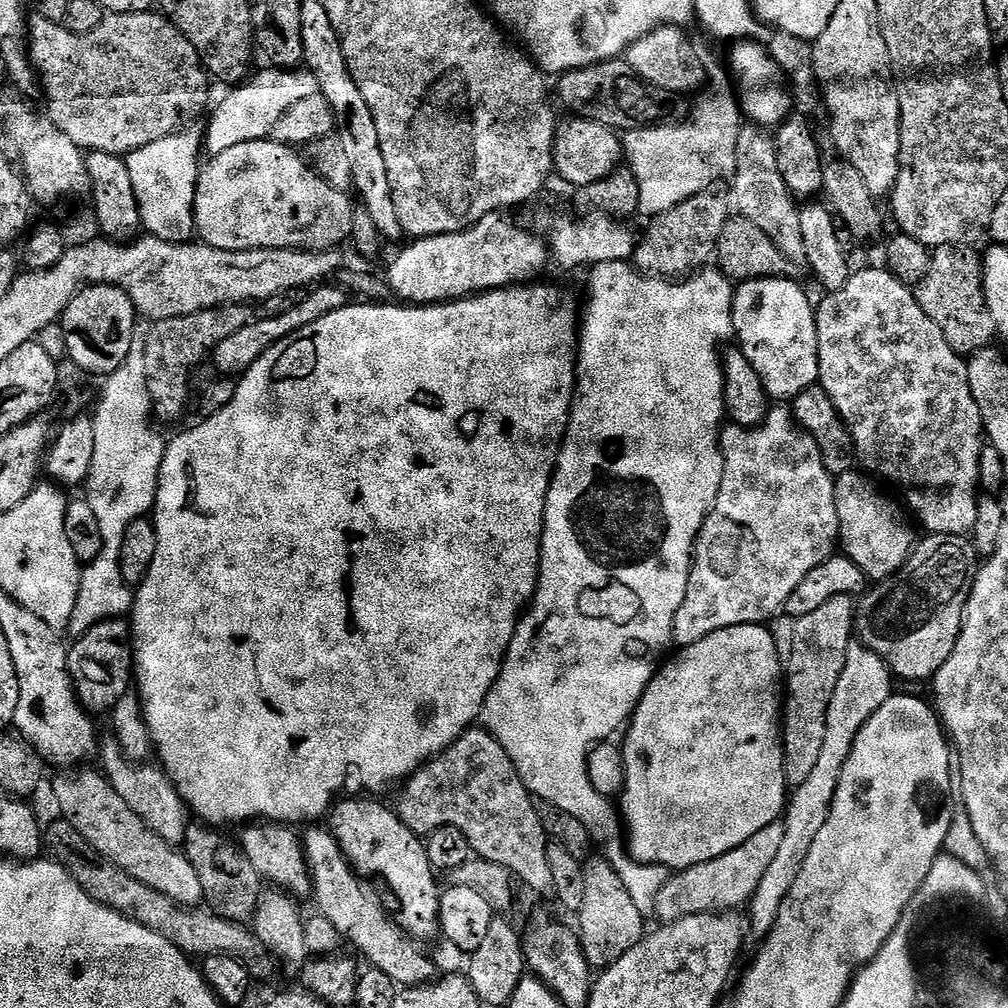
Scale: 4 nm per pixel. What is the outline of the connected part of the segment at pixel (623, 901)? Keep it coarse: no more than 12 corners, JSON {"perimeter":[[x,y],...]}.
{"perimeter":[[609,860],[584,864],[580,945],[593,970],[644,939],[646,918]]}

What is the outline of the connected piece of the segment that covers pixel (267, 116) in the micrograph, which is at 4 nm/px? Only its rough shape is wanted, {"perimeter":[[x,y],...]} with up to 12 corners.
{"perimeter":[[269,69],[217,106],[215,153],[267,139],[319,93],[308,69]]}

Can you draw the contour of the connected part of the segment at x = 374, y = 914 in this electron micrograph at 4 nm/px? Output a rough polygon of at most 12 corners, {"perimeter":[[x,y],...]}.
{"perimeter":[[329,829],[302,836],[312,896],[371,967],[428,984],[435,962]]}

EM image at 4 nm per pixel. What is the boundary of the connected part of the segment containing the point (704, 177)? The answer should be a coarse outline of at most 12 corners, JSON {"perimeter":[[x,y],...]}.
{"perimeter":[[730,76],[687,122],[623,133],[640,196],[707,192],[735,173]]}

